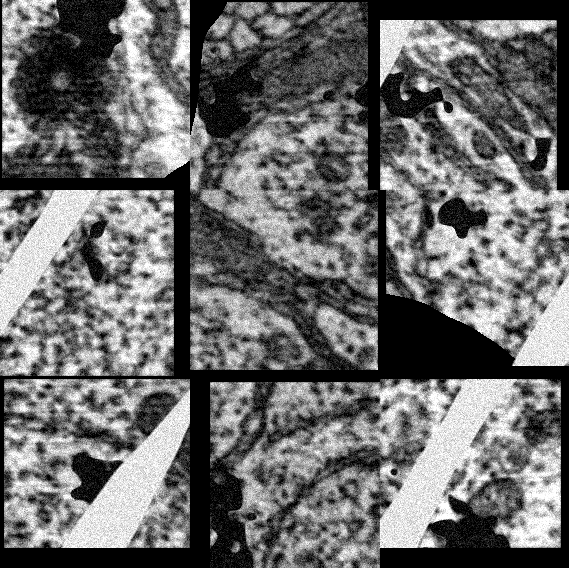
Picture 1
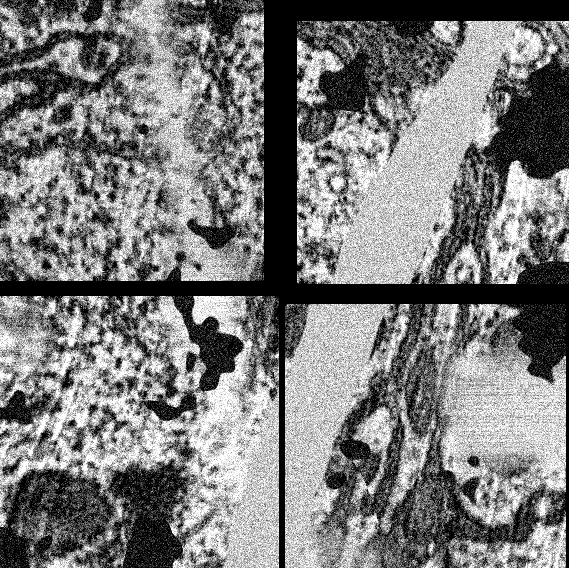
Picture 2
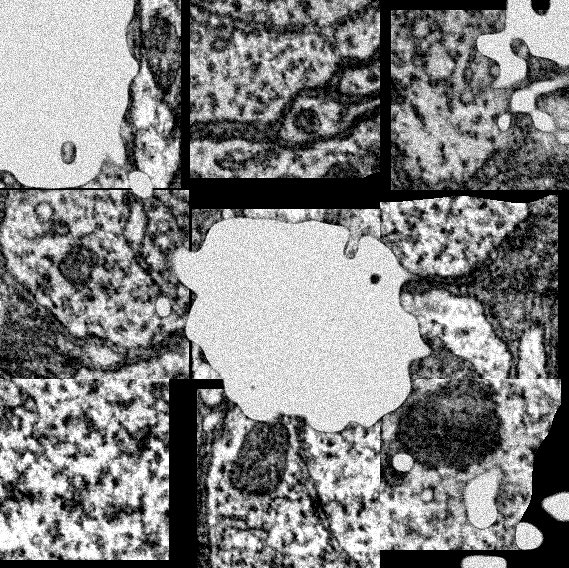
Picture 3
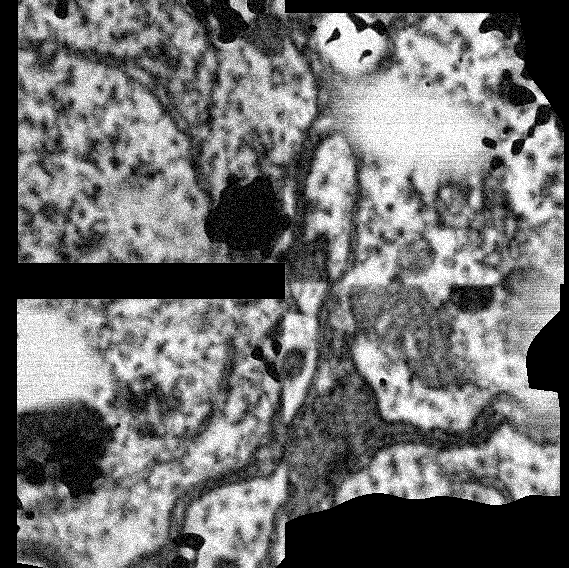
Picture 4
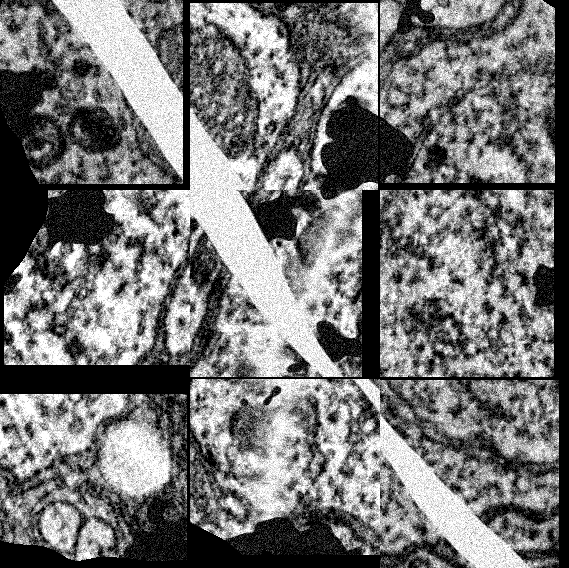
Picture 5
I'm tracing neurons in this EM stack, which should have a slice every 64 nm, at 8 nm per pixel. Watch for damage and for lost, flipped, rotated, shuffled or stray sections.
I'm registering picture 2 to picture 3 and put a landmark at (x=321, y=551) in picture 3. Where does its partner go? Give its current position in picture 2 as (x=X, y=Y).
(x=223, y=194)

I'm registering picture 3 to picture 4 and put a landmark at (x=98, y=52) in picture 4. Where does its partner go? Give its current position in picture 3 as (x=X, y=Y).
(x=245, y=24)

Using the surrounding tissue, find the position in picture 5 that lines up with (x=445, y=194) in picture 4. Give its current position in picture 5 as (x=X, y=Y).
(x=97, y=254)

